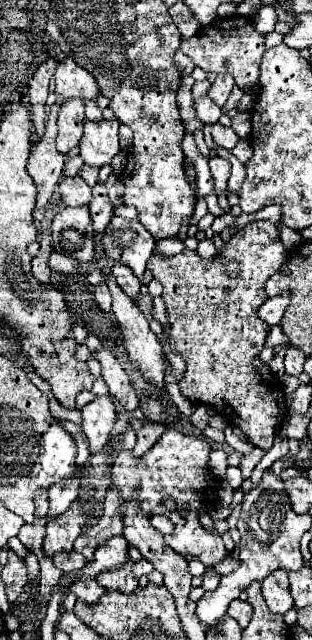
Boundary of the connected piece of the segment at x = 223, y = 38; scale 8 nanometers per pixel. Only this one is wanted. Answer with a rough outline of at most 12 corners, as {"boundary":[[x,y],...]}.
{"boundary":[[216,19],[180,51],[238,87],[260,77],[264,33],[252,19]]}

